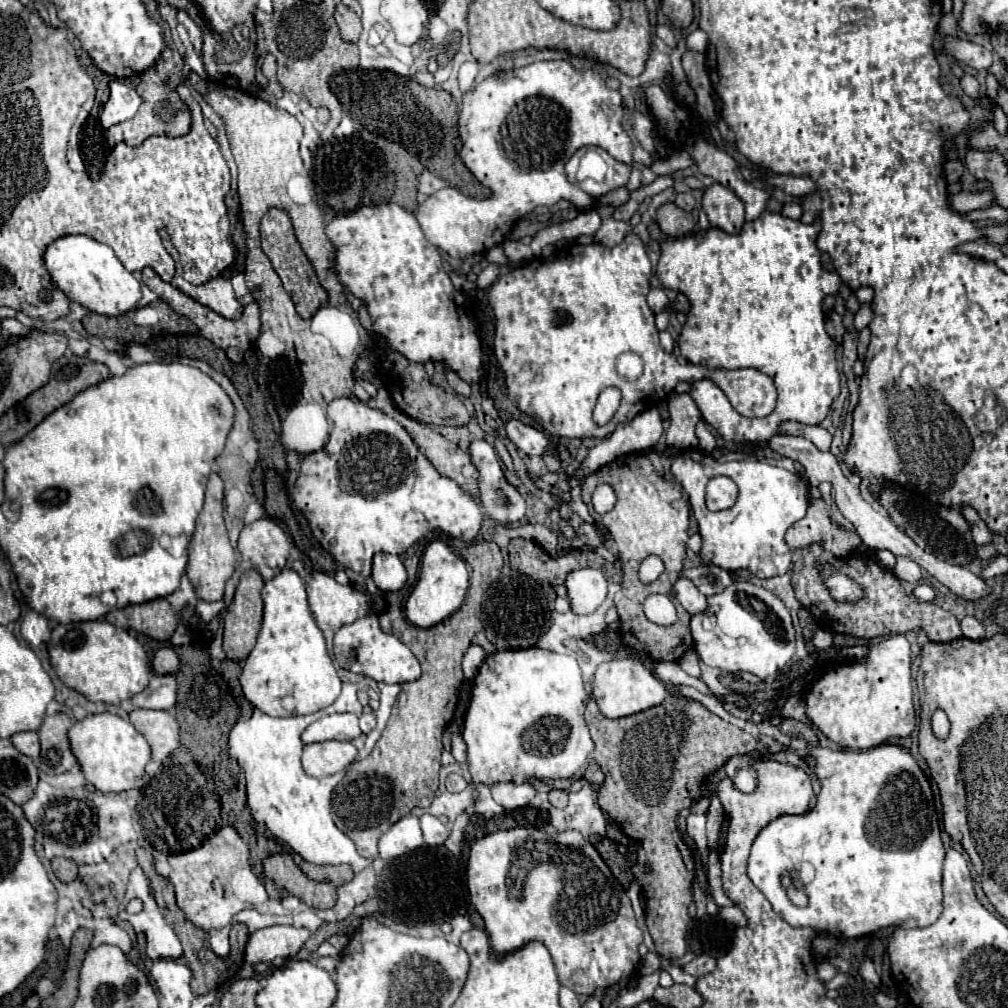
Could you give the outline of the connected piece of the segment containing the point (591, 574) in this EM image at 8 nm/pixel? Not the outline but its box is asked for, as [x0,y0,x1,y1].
[564,567,608,615]

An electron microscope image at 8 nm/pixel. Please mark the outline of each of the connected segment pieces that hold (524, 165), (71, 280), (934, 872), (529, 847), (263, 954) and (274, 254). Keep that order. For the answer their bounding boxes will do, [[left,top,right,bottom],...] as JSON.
[[416,61,632,259],[44,235,142,315],[748,745,944,939],[466,827,642,995],[246,925,308,965],[260,209,328,319]]

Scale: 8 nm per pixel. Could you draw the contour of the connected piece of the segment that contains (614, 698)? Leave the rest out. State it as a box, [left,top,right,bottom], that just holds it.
[592,657,668,719]

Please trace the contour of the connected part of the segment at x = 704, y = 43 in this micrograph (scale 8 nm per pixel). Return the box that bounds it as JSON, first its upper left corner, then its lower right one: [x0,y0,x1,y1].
[686,29,708,53]

